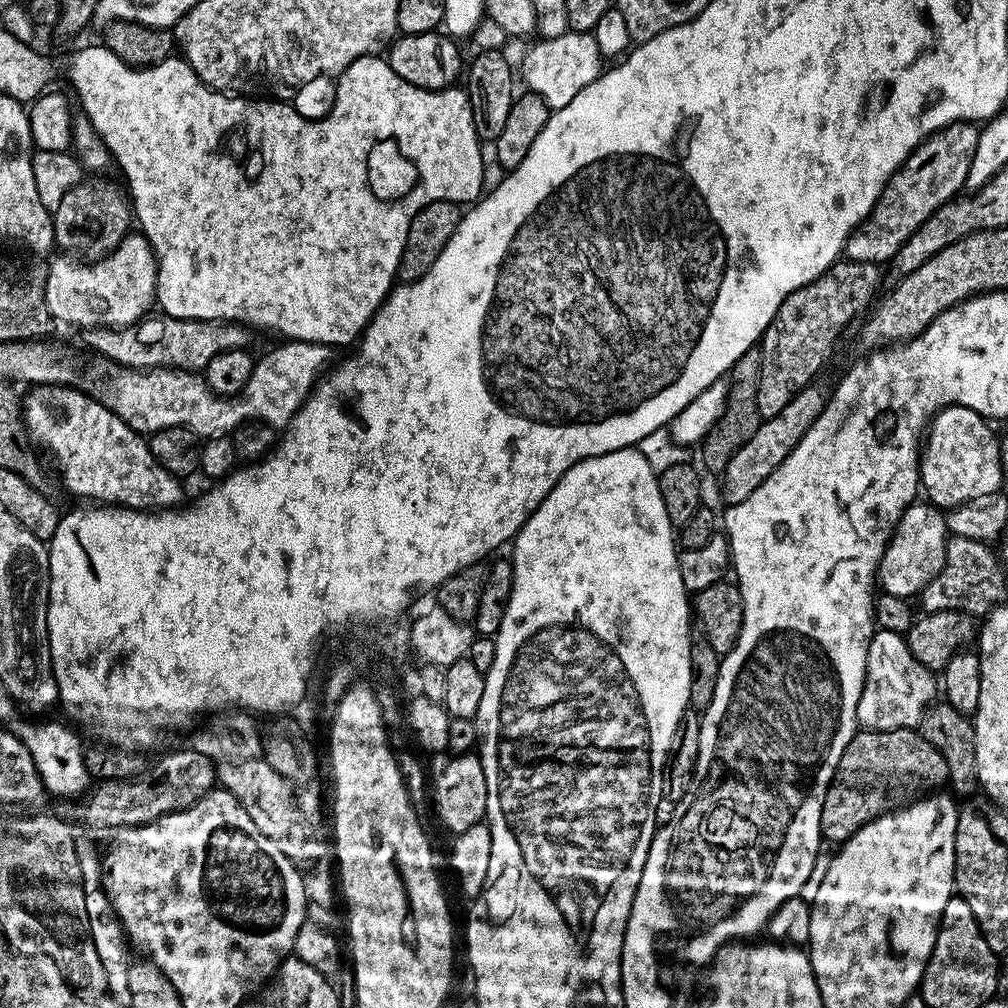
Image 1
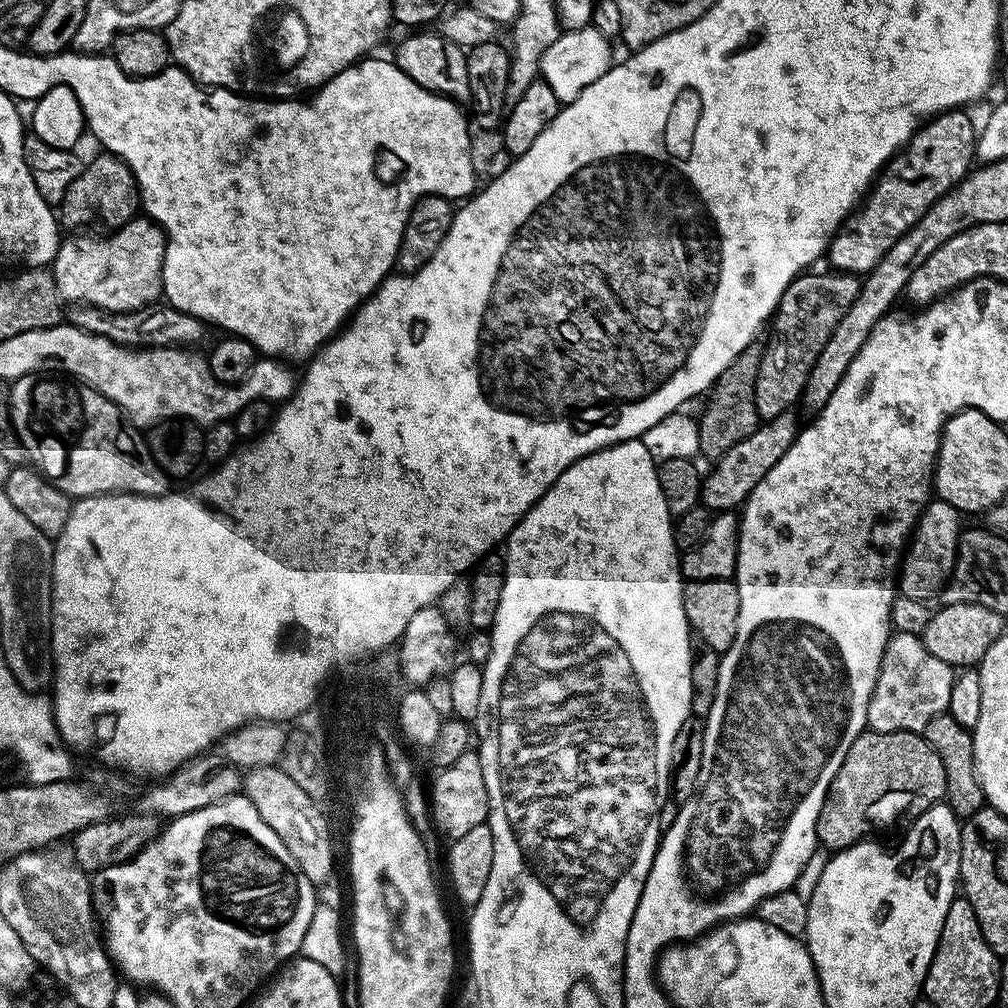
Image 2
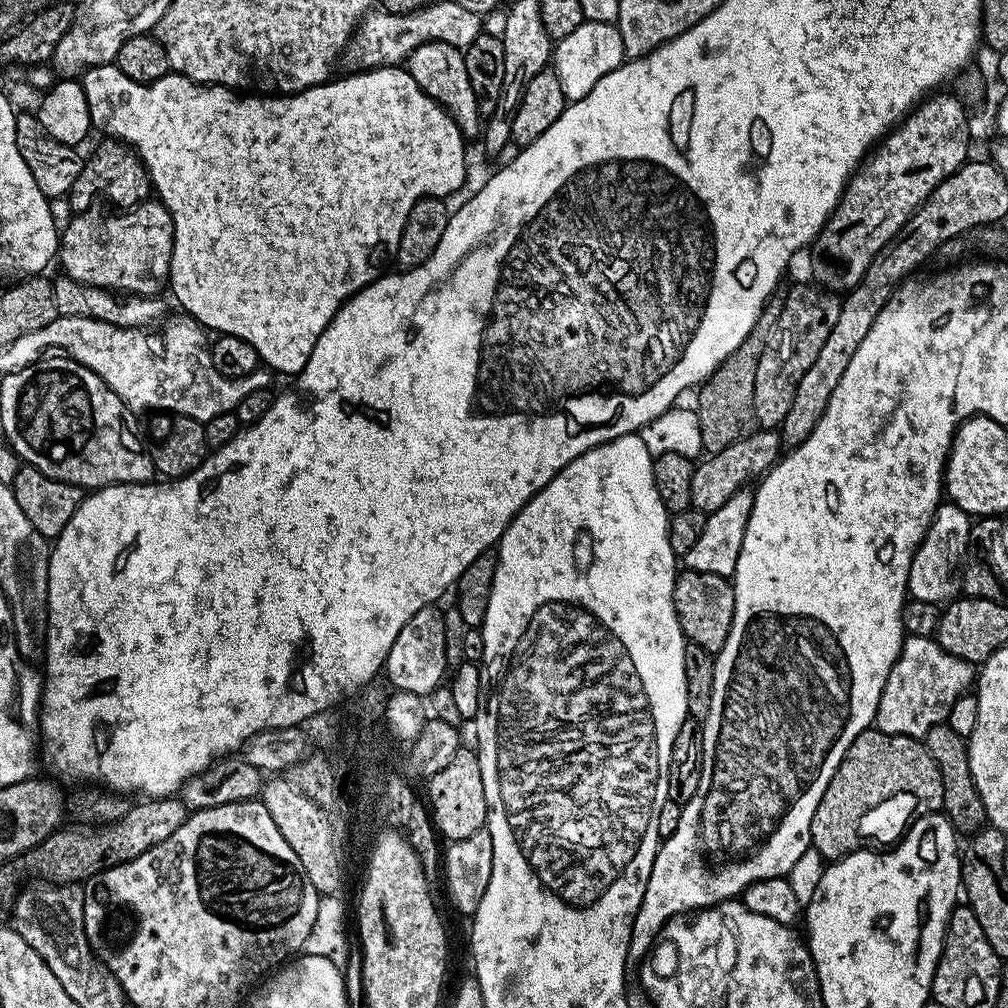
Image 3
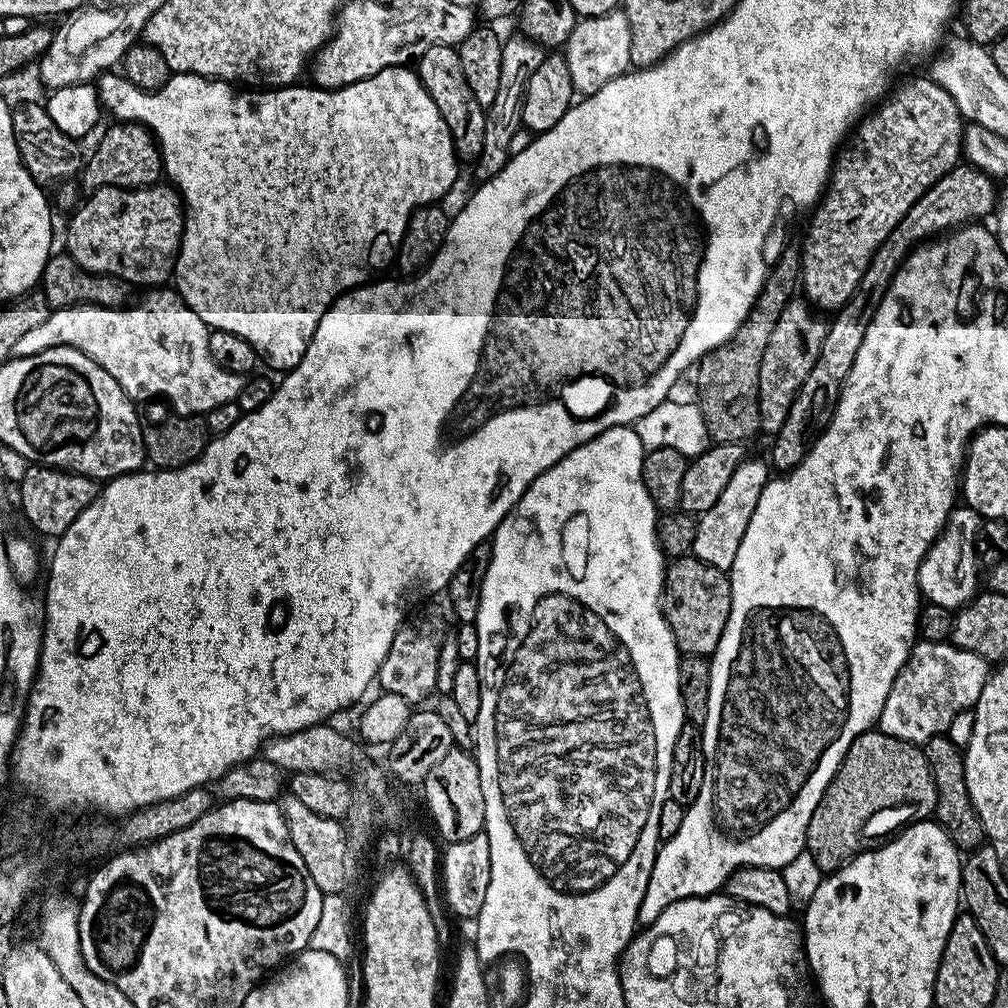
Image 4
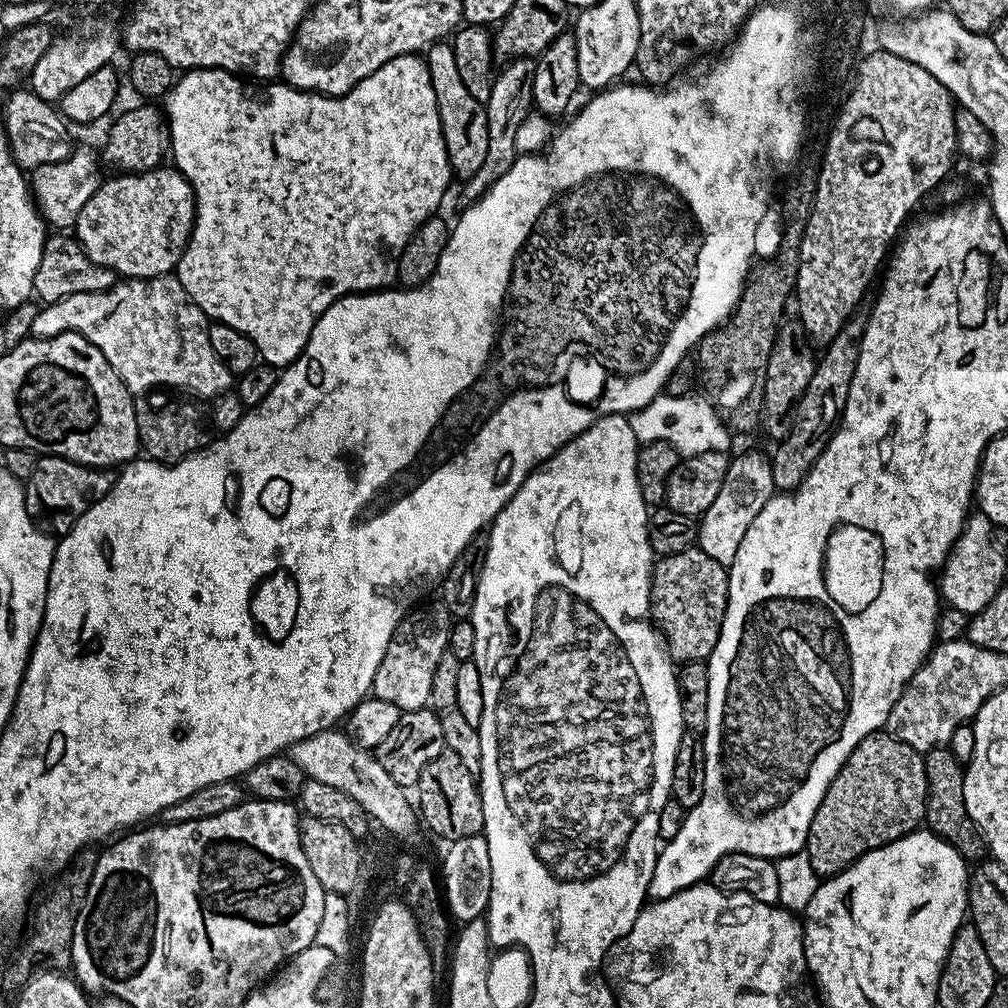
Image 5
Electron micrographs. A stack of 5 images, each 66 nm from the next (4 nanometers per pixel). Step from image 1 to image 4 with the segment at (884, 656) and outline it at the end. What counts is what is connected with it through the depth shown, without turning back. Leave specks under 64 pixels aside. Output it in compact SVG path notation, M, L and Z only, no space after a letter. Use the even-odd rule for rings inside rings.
M920 640L911 645L908 661L902 666L898 678L894 678L894 686L890 686L890 694L886 694L886 706L882 706L878 721L879 731L894 738L902 738L917 746L923 746L931 736L945 735L950 722L954 722L954 714L975 709L989 675L989 661L982 659L978 654L957 648L951 642L939 644Z

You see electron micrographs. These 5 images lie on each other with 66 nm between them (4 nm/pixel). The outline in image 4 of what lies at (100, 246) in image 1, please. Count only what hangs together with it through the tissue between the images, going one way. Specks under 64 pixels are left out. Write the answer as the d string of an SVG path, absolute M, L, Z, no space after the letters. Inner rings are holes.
M112 122L100 136L96 149L86 156L82 177L88 190L114 186L121 190L146 188L157 183L162 176L160 149L147 128L131 122Z

